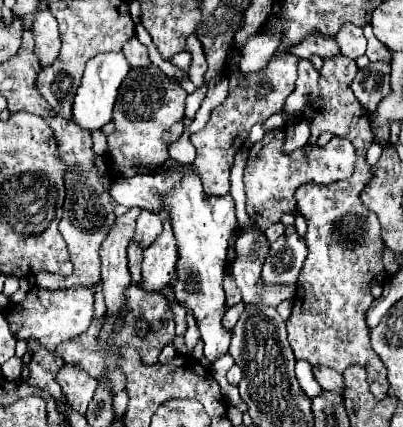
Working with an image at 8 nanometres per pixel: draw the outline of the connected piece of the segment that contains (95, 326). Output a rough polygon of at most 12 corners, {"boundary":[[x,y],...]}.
{"boundary":[[105,318],[62,342],[55,352],[64,362],[83,366],[95,380],[103,376],[97,338]]}

